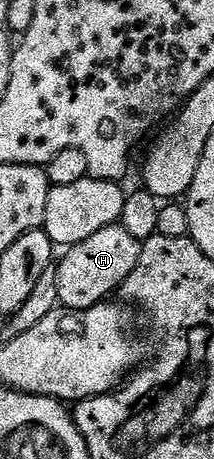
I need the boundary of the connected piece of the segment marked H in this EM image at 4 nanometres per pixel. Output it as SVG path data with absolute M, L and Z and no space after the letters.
M121 225L105 227L100 233L92 233L84 241L75 243L65 252L66 255L57 260L58 276L56 289L59 304L67 311L86 311L96 304L109 300L110 295L119 290L122 282L136 269L136 261L140 261L142 243L132 233L128 233Z

